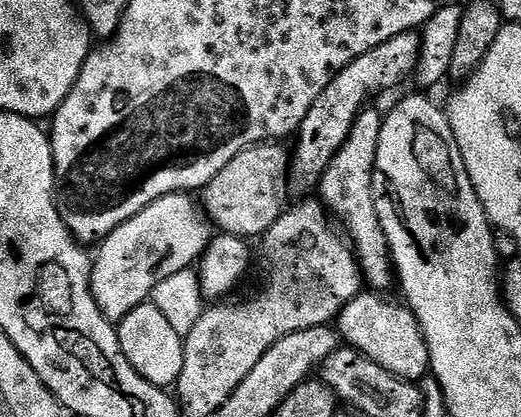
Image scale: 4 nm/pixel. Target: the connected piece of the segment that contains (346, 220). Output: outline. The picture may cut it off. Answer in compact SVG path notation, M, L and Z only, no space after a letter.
M374 106L363 108L344 146L340 148L320 181L320 199L332 213L333 219L344 229L352 245L354 259L362 269L363 281L374 290L386 290L382 288L395 287L396 284L396 269L393 260L390 259L390 247L380 226L374 201L376 150L380 142L383 119L383 113L378 113Z

